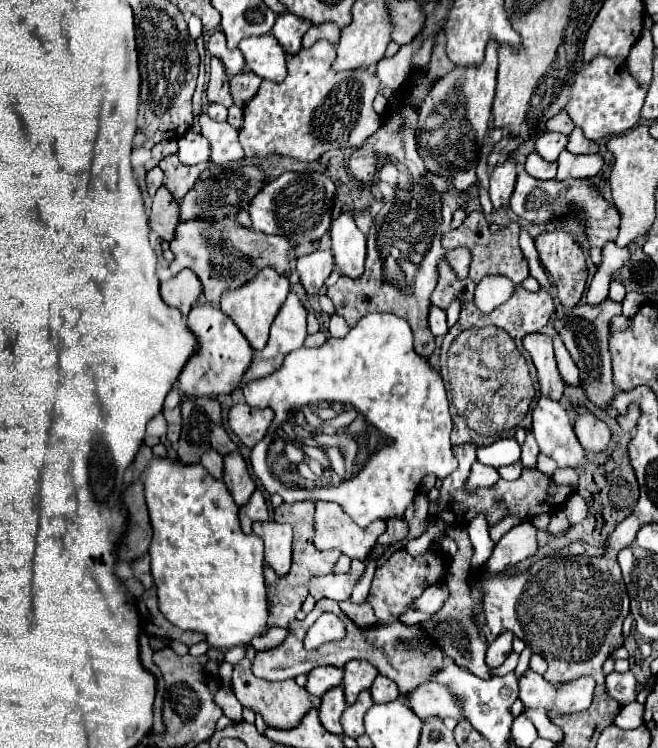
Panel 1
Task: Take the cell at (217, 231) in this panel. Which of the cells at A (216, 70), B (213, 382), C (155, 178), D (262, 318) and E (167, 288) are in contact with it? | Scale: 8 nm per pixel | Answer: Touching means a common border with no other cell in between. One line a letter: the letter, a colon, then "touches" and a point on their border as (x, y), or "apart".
A: apart
B: touches (211, 304)
C: apart
D: touches (251, 280)
E: touches (194, 274)

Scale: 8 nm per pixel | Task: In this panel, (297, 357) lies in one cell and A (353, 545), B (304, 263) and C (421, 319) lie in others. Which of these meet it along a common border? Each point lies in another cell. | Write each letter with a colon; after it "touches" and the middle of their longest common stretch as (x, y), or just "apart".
A: touches (367, 524)
B: apart
C: touches (402, 318)

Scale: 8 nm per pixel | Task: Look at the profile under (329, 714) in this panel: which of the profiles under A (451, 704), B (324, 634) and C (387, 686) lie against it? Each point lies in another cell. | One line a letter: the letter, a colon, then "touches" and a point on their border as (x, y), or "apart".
A: apart
B: apart
C: apart

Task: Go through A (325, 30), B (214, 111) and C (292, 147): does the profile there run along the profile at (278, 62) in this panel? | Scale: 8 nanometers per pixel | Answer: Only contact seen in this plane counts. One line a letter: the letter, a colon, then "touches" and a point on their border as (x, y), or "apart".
A: apart
B: apart
C: touches (284, 77)

